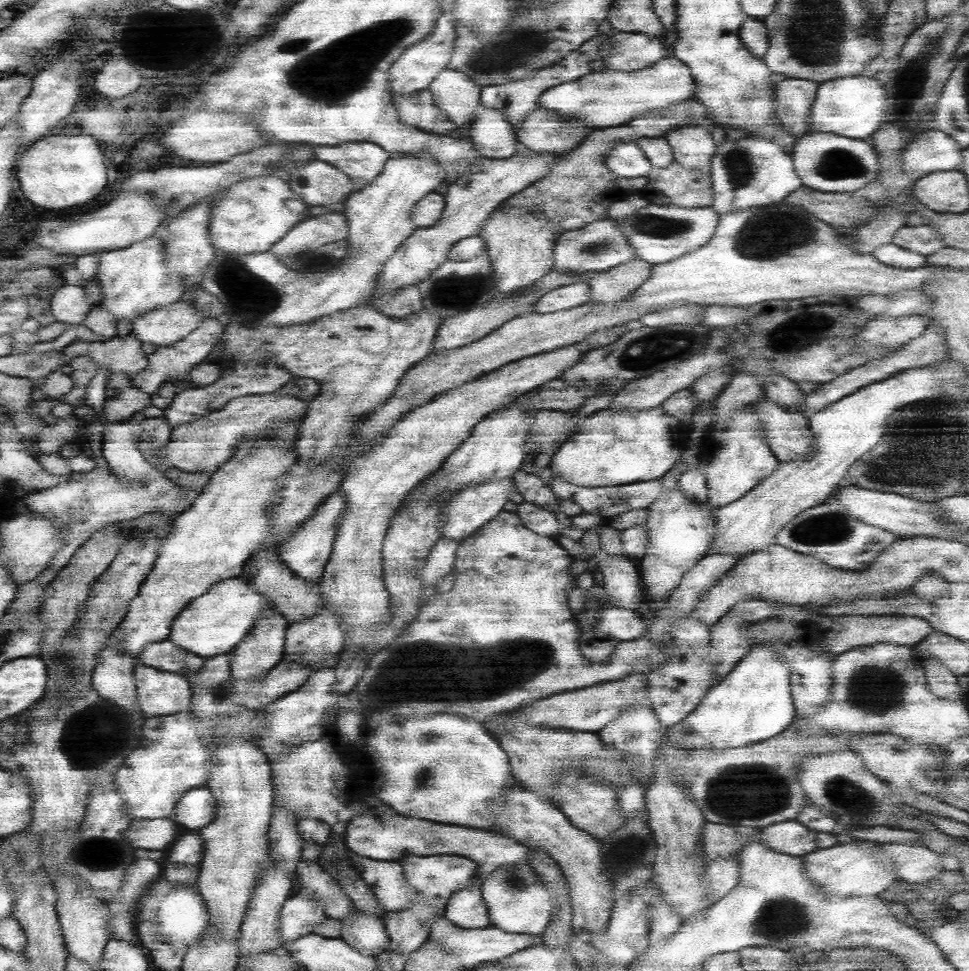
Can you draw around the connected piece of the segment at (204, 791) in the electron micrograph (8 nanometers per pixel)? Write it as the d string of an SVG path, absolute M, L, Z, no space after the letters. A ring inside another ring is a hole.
M204 786L204 788L194 788L186 792L186 796L182 796L182 800L176 804L174 808L176 816L172 818L176 818L184 826L196 828L196 826L206 826L214 822L216 812L218 812L216 798L208 790L208 786Z

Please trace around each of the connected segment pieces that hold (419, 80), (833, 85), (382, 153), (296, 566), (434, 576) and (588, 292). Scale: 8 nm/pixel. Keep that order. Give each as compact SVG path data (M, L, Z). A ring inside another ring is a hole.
M442 14L434 22L434 28L426 34L426 38L408 46L404 50L404 54L400 54L398 60L392 64L392 68L388 72L392 94L412 94L418 90L428 90L428 86L436 80L436 76L442 70L446 70L446 66L450 64L452 54L454 54L454 40L456 40L454 18L450 18L448 14Z
M854 76L846 80L830 80L822 82L816 98L810 106L808 130L812 134L838 134L856 140L864 140L866 134L874 134L888 120L888 94L886 90L872 78Z
M350 142L340 146L314 146L314 158L344 170L354 182L354 192L370 186L384 170L392 154L374 142Z
M338 490L338 492L330 494L322 502L322 506L318 508L318 512L294 536L290 536L290 540L284 542L280 558L294 570L296 576L312 580L316 584L320 582L320 578L324 576L324 570L326 570L326 566L330 562L330 556L332 556L332 550L334 550L334 542L338 538L340 524L344 520L342 516L346 516L348 512L350 512L350 500L344 494L344 490Z
M440 540L434 546L430 556L426 558L426 564L420 570L420 578L426 584L426 588L436 586L446 574L452 572L458 546L460 546L460 542L454 542L454 540Z
M576 282L562 288L556 288L548 294L544 294L536 304L534 310L538 314L552 314L568 308L578 308L582 304L588 304L592 298L592 284L590 282Z

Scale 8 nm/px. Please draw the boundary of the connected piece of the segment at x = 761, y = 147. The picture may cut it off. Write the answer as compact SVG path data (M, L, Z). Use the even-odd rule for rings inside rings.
M742 138L728 140L716 148L712 158L710 176L714 182L714 212L718 216L730 212L744 212L750 208L766 208L784 202L786 196L804 186L796 172L794 158L786 154L778 144L764 138Z

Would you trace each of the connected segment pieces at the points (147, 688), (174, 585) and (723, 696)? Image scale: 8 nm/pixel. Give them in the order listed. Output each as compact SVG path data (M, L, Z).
M136 664L134 682L138 690L138 704L148 718L172 716L186 712L192 704L192 682L174 672L162 672L146 664Z
M264 448L242 462L224 464L224 468L210 474L210 484L198 494L194 506L178 514L176 528L164 542L156 566L142 584L140 594L128 606L128 614L108 638L108 644L118 648L120 654L136 658L150 644L170 638L172 622L190 600L208 592L212 584L240 574L252 550L268 542L270 524L266 508L276 498L272 484L296 462L284 454L284 448Z
M756 644L734 668L714 684L698 708L680 724L668 728L668 742L682 750L726 750L764 742L788 730L796 720L796 706L790 692L790 670L772 650Z

